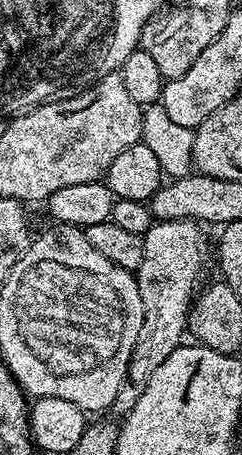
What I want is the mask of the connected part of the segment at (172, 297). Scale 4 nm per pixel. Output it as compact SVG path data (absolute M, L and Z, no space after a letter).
M195 219L159 220L153 222L151 229L142 236L144 260L134 272L138 293L142 297L142 329L138 329L138 341L128 366L127 382L130 385L120 388L120 395L115 401L121 412L132 410L136 399L142 397L150 385L150 377L154 377L158 365L162 365L162 361L166 361L166 357L170 357L170 353L185 342L188 312L197 290L196 278L208 257L208 239L203 229Z

